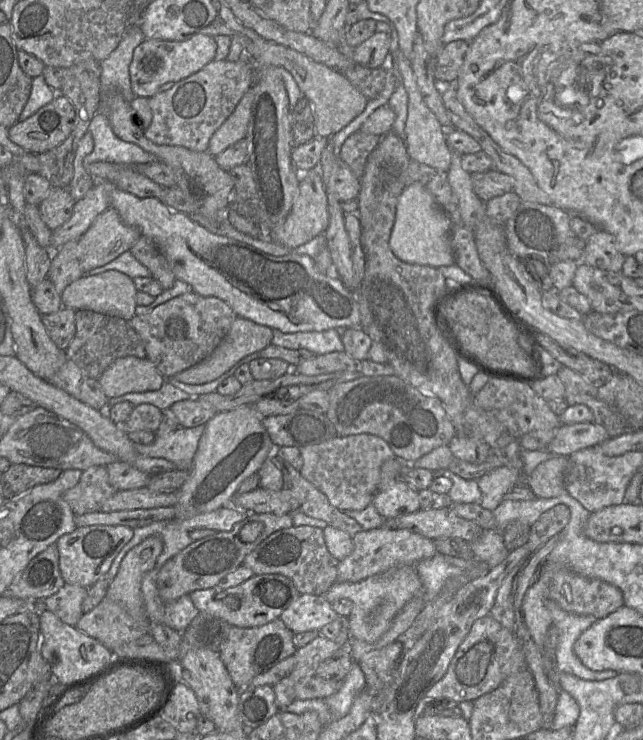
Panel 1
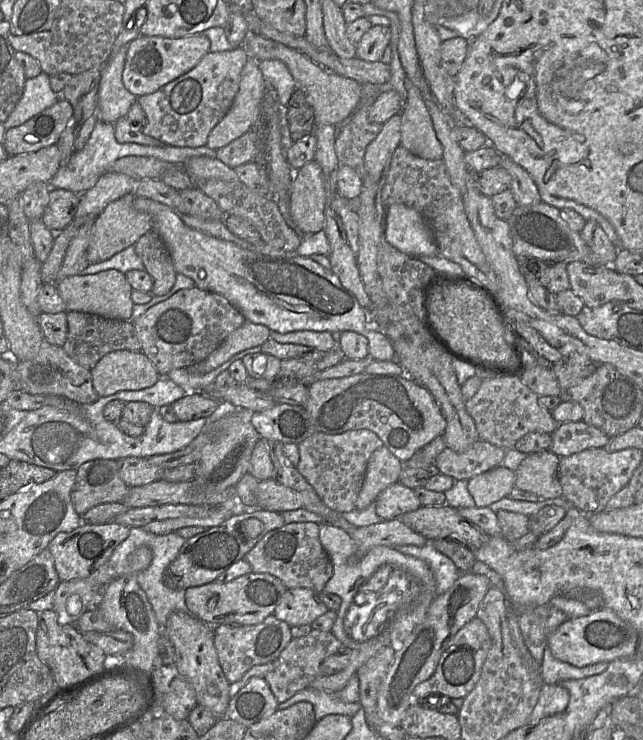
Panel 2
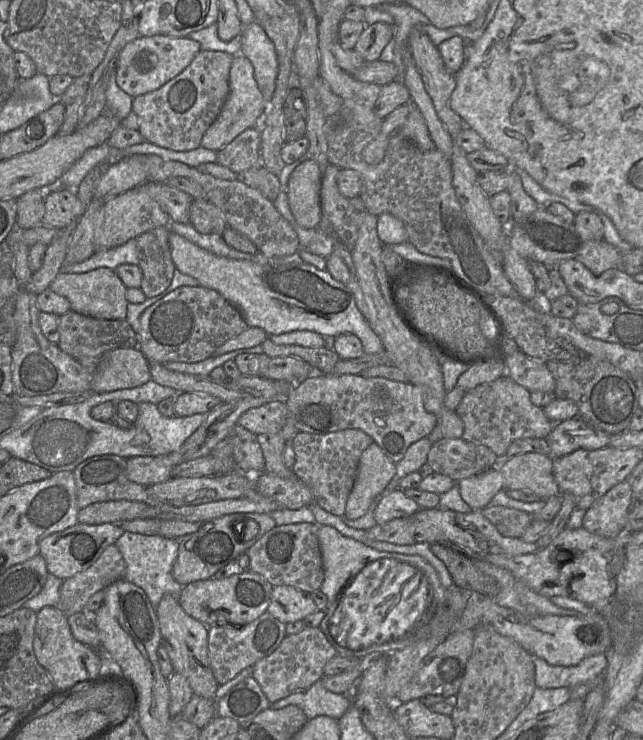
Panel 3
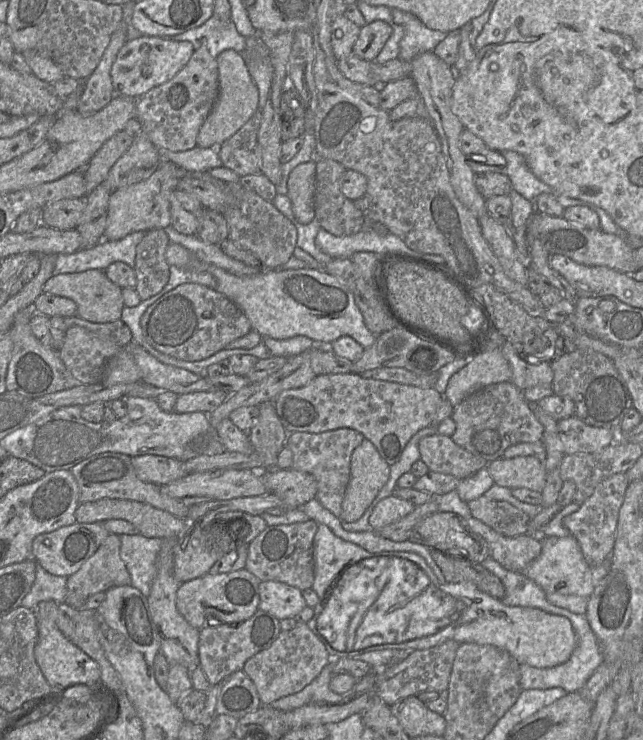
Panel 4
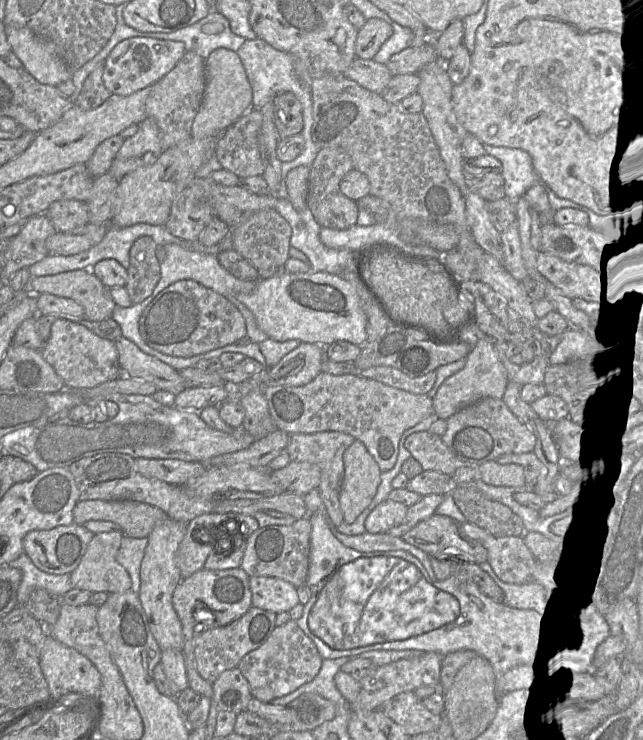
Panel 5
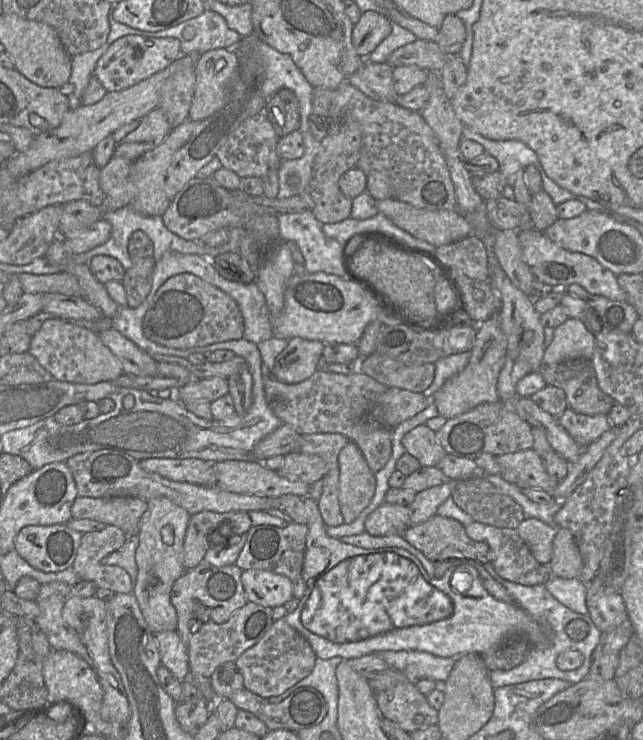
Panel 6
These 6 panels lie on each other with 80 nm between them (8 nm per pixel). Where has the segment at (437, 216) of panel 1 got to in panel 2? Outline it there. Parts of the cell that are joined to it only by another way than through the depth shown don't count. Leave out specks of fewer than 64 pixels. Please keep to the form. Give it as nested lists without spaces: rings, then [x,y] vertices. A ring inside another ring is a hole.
[[[404,204],[386,209],[384,236],[400,252],[412,256],[440,255],[432,230],[424,217]]]

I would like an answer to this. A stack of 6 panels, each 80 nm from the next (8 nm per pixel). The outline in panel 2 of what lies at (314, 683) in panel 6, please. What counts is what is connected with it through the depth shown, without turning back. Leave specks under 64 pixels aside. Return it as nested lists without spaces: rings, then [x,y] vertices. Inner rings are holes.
[[[308,686],[294,694],[285,702],[279,703],[277,709],[286,709],[300,702],[308,702],[313,706],[316,722],[327,715],[343,715],[351,717],[361,708],[359,702],[344,702],[339,698],[339,695],[330,695]]]

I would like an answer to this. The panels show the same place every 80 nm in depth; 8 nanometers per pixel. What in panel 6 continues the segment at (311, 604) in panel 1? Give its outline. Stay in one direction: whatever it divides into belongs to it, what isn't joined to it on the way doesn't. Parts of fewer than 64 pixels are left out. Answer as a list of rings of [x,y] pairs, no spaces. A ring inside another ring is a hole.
[[[256,569],[244,570],[241,582],[247,600],[263,607],[283,606],[293,598],[292,581],[280,574]]]

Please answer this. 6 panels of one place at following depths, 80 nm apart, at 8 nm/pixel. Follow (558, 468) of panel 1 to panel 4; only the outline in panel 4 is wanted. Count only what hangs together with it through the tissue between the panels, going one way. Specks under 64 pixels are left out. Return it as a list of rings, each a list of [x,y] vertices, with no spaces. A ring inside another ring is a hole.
[[[533,456],[497,459],[486,466],[494,484],[509,489],[526,488],[541,493],[546,483],[545,465]]]

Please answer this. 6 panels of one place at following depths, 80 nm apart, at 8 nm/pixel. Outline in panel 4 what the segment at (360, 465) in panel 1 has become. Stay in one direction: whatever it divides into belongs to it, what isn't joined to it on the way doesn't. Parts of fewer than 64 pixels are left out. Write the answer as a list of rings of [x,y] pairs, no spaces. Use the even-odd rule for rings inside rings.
[[[353,429],[309,433],[291,432],[286,444],[292,452],[292,469],[312,475],[317,482],[316,499],[336,517],[340,517],[342,502],[350,480],[350,461],[354,449],[361,444],[364,436]]]

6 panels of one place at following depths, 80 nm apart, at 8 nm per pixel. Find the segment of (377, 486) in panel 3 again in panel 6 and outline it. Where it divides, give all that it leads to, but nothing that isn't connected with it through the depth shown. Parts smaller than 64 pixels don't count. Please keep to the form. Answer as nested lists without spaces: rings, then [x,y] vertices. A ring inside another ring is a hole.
[[[352,441],[341,449],[338,462],[338,502],[343,522],[350,524],[370,504],[375,493],[376,478],[361,450]]]

